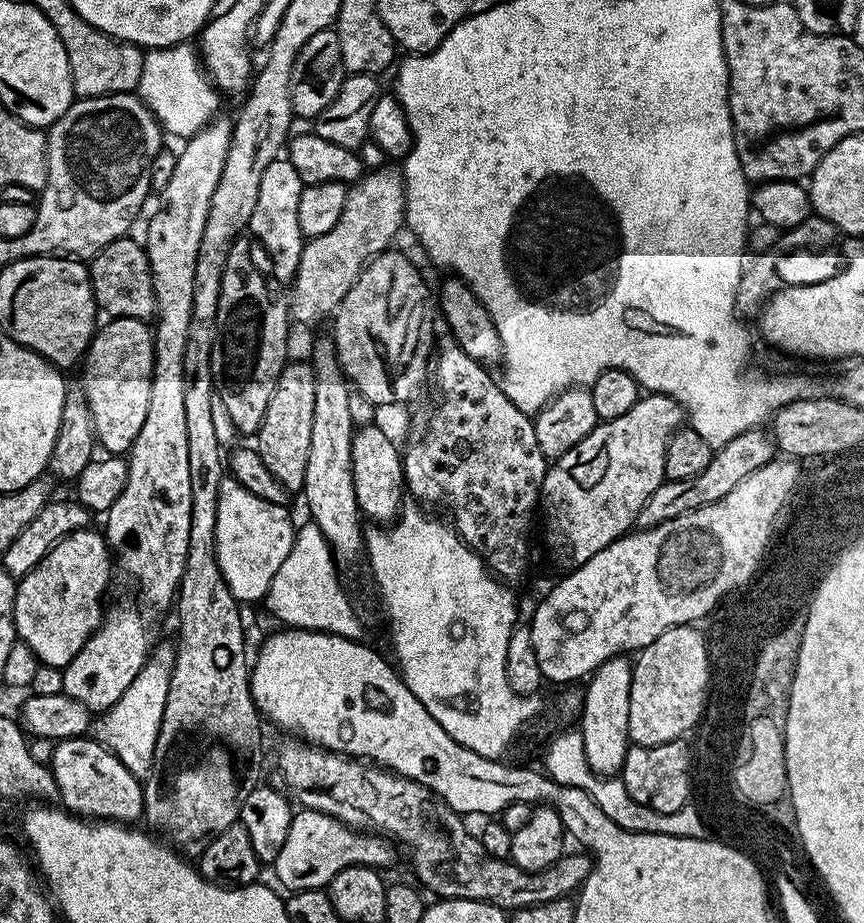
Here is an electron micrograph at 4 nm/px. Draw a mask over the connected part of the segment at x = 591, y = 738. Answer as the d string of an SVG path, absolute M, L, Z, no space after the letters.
M623 655L611 656L598 666L587 681L588 689L582 692L582 707L578 717L578 731L584 740L586 762L600 776L615 777L624 767L624 759L630 747L628 723L630 722L630 692L633 661Z

